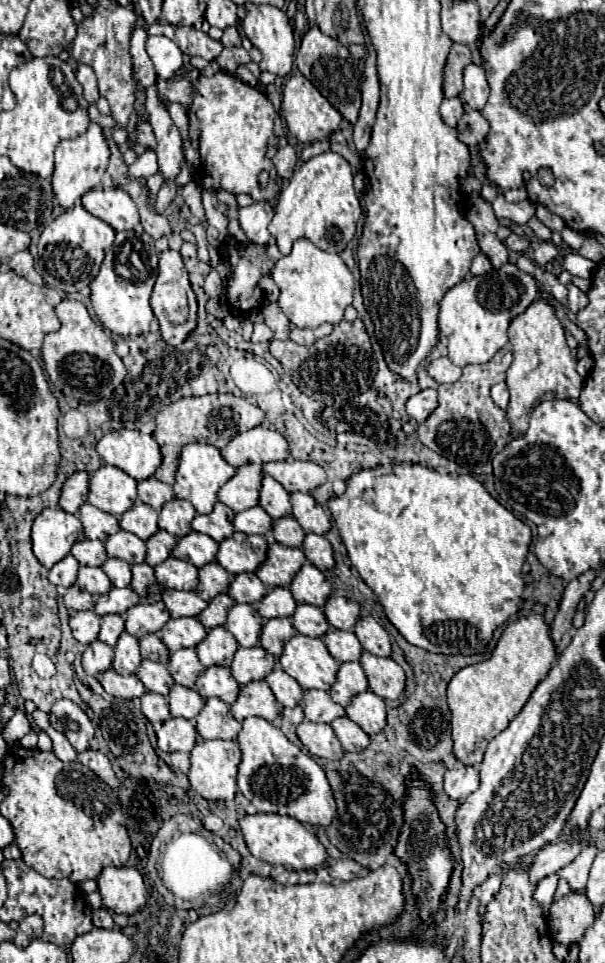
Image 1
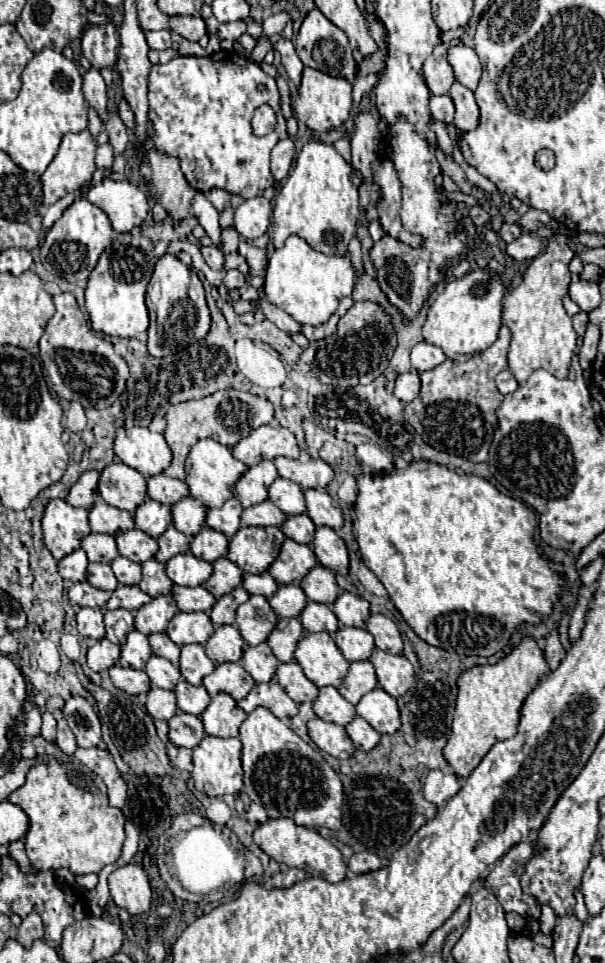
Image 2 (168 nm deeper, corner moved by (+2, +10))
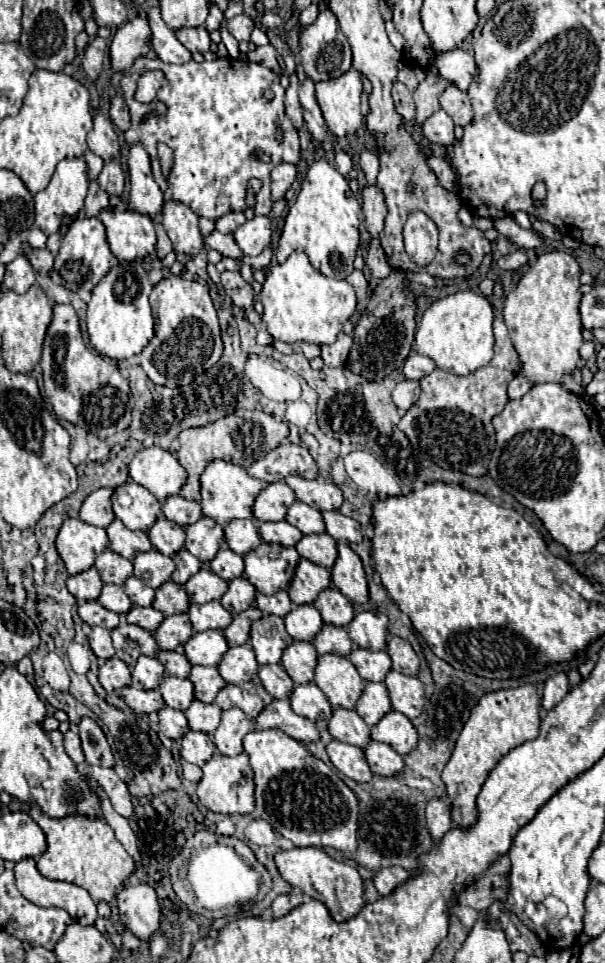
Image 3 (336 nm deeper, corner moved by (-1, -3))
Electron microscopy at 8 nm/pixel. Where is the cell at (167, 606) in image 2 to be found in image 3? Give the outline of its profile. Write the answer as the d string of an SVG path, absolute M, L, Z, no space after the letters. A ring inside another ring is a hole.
M186 613L170 615L162 621L162 625L154 631L154 637L164 651L178 651L192 637L192 623Z

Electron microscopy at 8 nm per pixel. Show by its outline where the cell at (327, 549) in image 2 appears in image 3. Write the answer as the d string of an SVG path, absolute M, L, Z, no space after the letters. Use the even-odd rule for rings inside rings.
M338 541L338 559L332 567L332 583L354 603L368 603L370 599L362 561L344 541Z

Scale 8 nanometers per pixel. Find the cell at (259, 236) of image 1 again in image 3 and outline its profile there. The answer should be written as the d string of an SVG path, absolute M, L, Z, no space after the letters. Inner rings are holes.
M254 217L240 225L234 233L234 239L244 255L258 255L270 243L270 219L268 217Z

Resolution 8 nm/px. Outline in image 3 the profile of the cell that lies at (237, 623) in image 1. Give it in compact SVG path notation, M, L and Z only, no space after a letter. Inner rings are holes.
M262 615L262 619L252 623L250 643L260 665L280 663L284 649L292 645L292 641L294 639L288 635L284 621L276 615Z

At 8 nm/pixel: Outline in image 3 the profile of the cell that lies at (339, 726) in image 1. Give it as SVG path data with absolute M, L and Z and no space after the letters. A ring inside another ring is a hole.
M372 741L364 749L364 753L366 753L366 759L368 759L368 765L370 765L372 773L376 773L376 775L394 777L394 775L398 775L404 769L402 757L386 743Z

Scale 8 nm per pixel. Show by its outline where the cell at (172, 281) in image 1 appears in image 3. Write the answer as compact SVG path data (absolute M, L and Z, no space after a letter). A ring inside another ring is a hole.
M170 275L152 289L150 307L156 321L154 339L140 353L140 365L152 383L164 387L182 387L218 363L224 347L220 339L218 315L206 285Z

